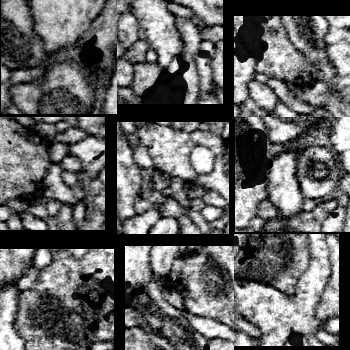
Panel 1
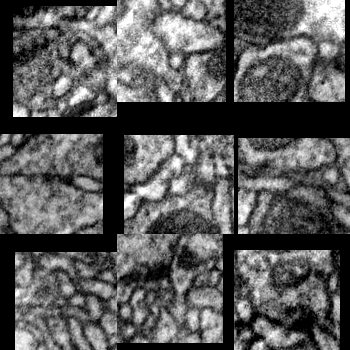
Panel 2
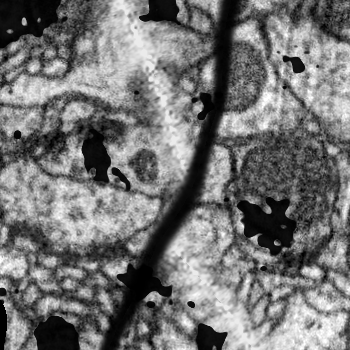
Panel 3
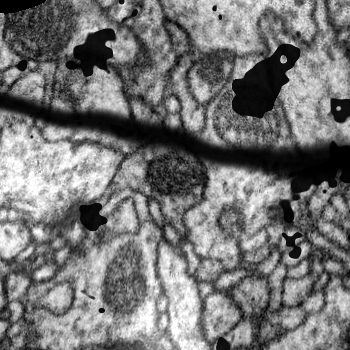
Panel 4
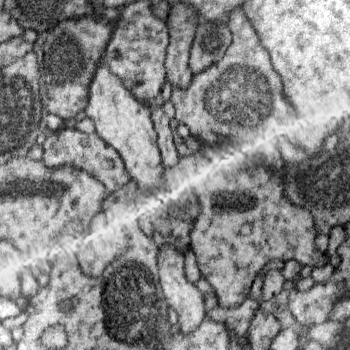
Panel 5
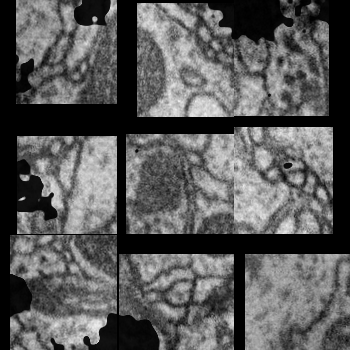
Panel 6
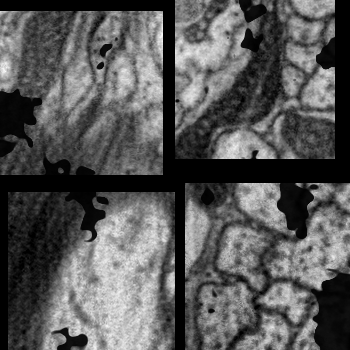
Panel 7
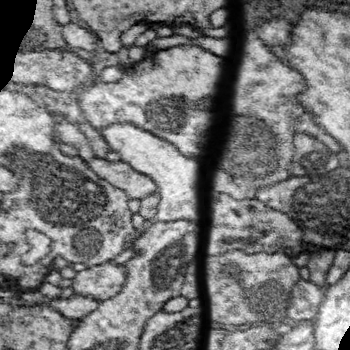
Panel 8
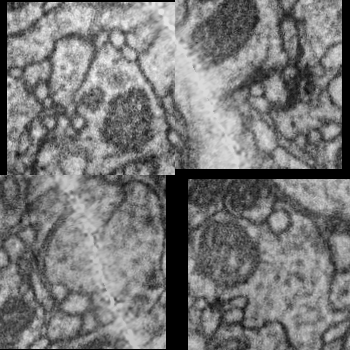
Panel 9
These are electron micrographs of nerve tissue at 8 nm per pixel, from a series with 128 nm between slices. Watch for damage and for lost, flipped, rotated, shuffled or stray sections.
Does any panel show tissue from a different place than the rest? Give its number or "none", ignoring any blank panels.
7

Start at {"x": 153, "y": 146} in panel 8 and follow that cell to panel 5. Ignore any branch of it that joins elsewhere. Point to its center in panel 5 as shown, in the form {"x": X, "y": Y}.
{"x": 125, "y": 123}

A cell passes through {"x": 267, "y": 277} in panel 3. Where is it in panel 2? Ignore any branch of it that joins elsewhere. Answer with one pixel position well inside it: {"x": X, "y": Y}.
{"x": 244, "y": 307}

